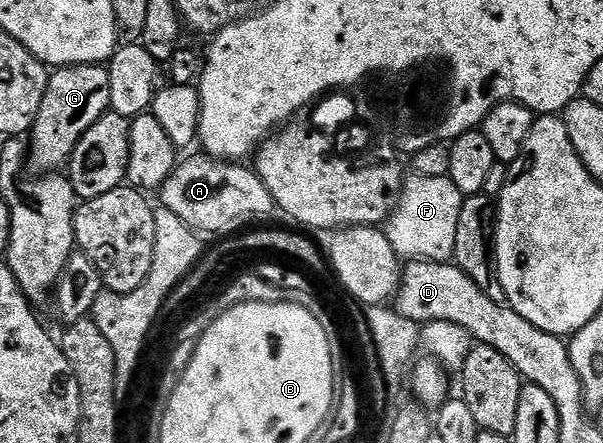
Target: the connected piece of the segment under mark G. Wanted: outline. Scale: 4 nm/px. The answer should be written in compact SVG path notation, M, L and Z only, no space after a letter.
M104 65L54 69L43 92L41 110L27 138L28 165L32 169L34 166L37 172L60 171L72 159L75 144L79 144L83 132L105 117L109 110L110 96L111 80Z

